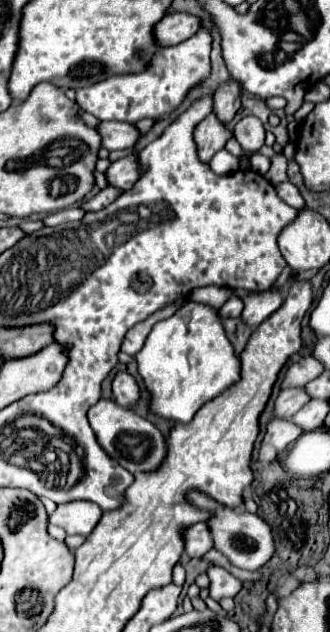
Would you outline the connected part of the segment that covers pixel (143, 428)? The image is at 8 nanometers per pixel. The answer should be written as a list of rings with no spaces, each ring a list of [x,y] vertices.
[[[99,400],[91,410],[89,410],[89,422],[91,428],[95,430],[95,436],[101,444],[101,448],[117,460],[119,466],[129,470],[131,474],[137,472],[155,472],[165,456],[167,456],[167,440],[165,436],[145,418],[135,414],[129,408],[123,408],[115,404],[113,400]]]

